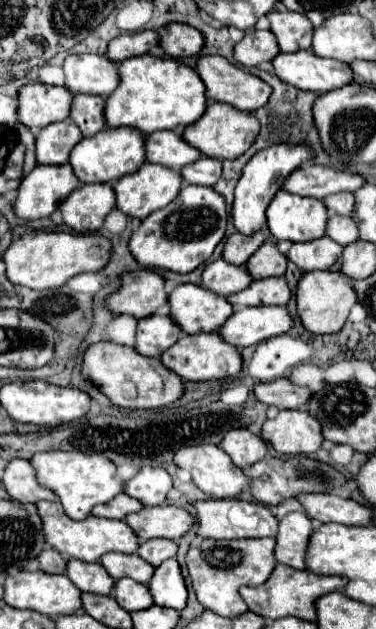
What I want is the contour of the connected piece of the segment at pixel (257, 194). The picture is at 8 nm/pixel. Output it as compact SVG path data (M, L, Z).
M270 146L268 150L260 150L260 154L256 154L248 166L244 166L244 174L236 186L236 198L232 204L232 222L236 226L236 230L240 234L256 234L258 230L264 228L266 224L266 208L268 202L274 198L274 194L280 190L282 180L296 168L302 164L308 164L312 158L312 150L308 150L308 146Z

